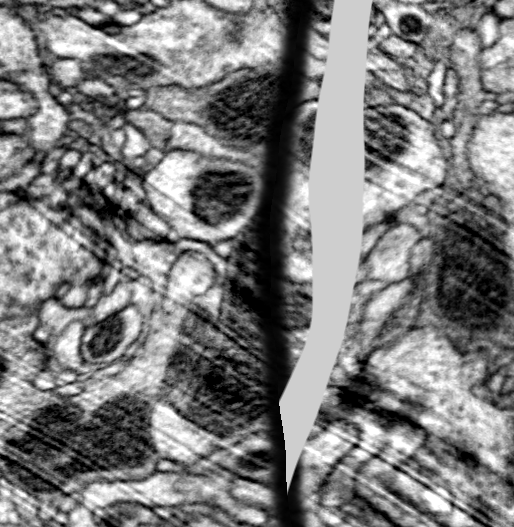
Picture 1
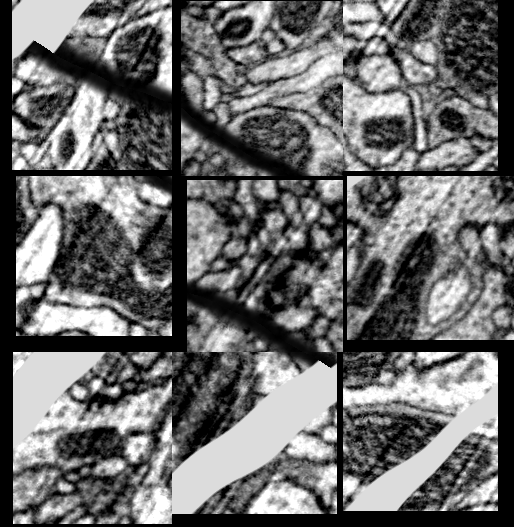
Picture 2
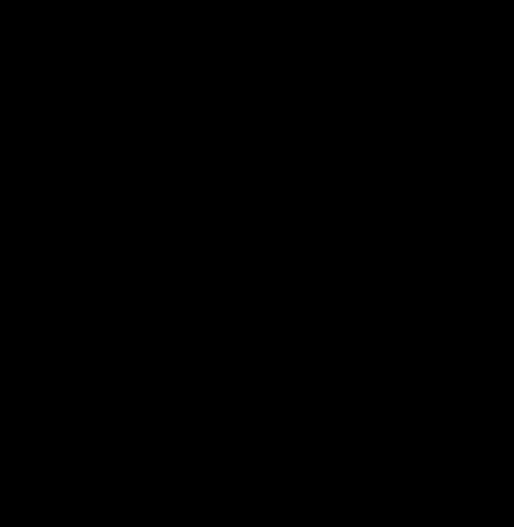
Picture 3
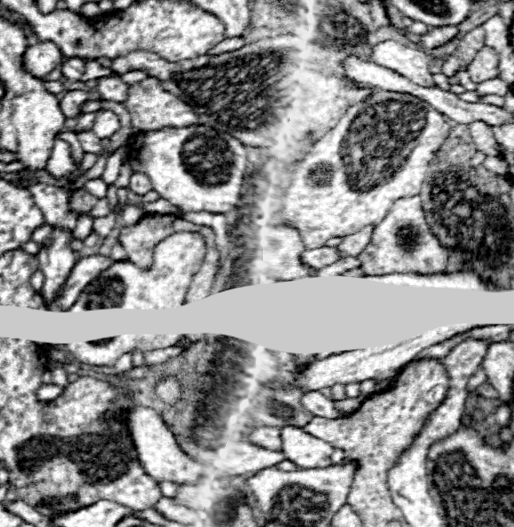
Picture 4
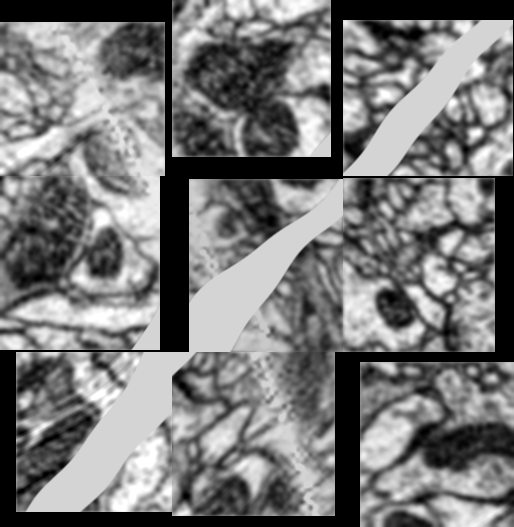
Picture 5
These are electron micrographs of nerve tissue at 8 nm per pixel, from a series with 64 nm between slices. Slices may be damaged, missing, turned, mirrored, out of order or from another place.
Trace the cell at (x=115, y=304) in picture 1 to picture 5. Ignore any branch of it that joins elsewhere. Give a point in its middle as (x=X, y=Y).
(x=434, y=313)

